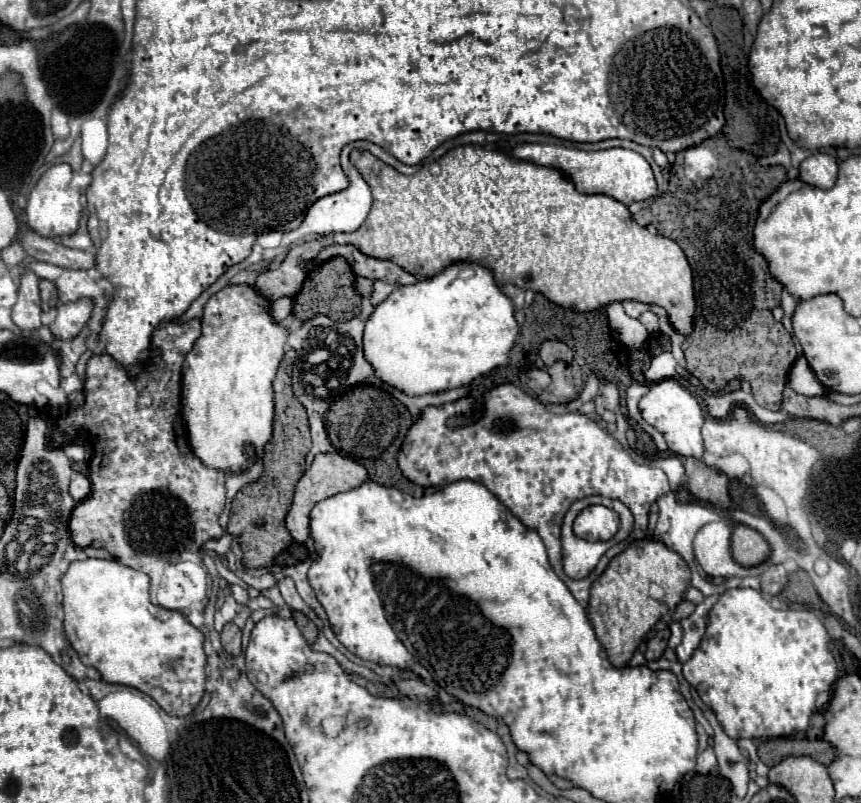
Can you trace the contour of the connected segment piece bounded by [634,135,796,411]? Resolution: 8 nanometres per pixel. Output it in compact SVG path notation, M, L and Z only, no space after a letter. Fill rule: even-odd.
M724 135L710 137L704 141L704 145L708 145L720 161L720 169L716 171L716 175L704 181L690 181L684 175L684 155L678 153L672 165L668 191L660 195L656 201L652 201L648 207L638 211L634 219L644 227L652 225L660 235L676 241L682 247L694 271L694 331L686 337L682 345L686 355L686 369L694 377L698 377L702 385L710 391L720 391L730 379L746 379L752 387L752 395L758 401L758 405L770 411L778 411L782 407L782 391L788 381L788 371L796 361L796 349L792 335L784 329L782 323L778 323L772 317L770 309L780 305L782 285L778 279L770 275L768 261L764 259L764 255L760 255L754 249L754 225L758 219L760 203L766 201L786 181L786 169L782 165L762 167L752 153L732 149L726 143ZM704 325L712 325L712 329L704 331Z

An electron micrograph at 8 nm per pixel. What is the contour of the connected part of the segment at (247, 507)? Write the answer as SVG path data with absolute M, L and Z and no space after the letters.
M290 349L276 373L274 379L274 433L272 439L266 443L264 449L264 473L258 481L244 485L234 501L232 501L232 515L226 527L226 533L234 535L242 547L242 561L248 569L268 567L274 557L284 551L292 537L284 527L284 517L294 497L294 487L304 475L304 457L310 451L310 429L306 419L304 405L292 395L290 387L290 371L294 363L294 351Z

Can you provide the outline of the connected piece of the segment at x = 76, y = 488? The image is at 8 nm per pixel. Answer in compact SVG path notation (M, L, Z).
M74 473L70 481L70 497L78 503L90 495L90 479L82 473Z

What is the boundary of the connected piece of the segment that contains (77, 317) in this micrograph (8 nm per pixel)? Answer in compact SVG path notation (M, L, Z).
M80 299L76 303L66 303L56 307L56 317L54 323L50 325L50 331L56 339L74 339L80 329L86 325L92 313L92 301L90 299Z

